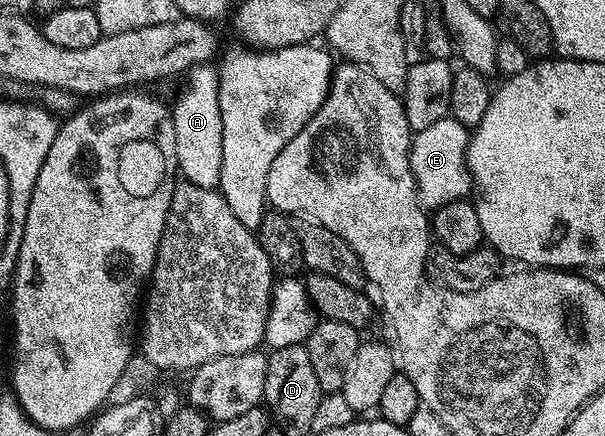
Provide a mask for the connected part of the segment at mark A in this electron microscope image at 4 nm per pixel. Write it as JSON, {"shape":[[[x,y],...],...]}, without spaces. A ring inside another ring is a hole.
{"shape":[[[200,65],[186,72],[183,81],[183,92],[171,107],[177,171],[186,182],[215,189],[221,177],[221,105],[217,105],[219,72],[214,66]]]}

